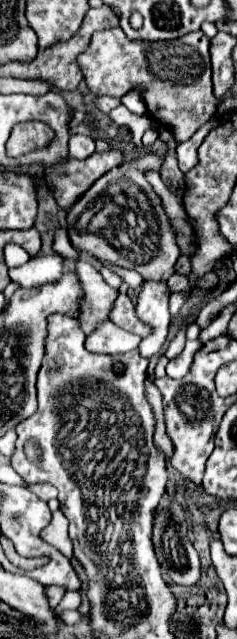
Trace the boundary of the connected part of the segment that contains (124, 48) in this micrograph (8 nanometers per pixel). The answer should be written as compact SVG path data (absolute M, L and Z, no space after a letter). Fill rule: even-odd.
M109 28L93 34L89 48L79 56L79 66L95 96L121 98L135 84L141 84L151 118L167 124L177 142L183 142L217 112L219 100L213 96L209 44L201 30L169 42L135 42L127 40L121 28Z

